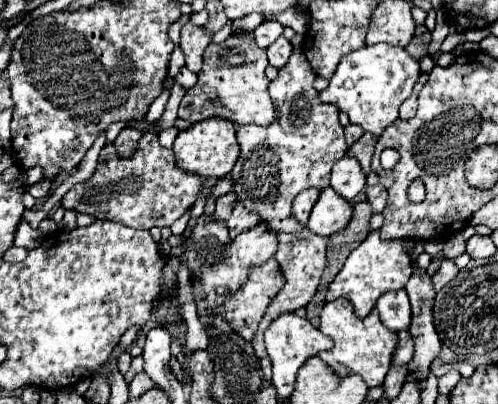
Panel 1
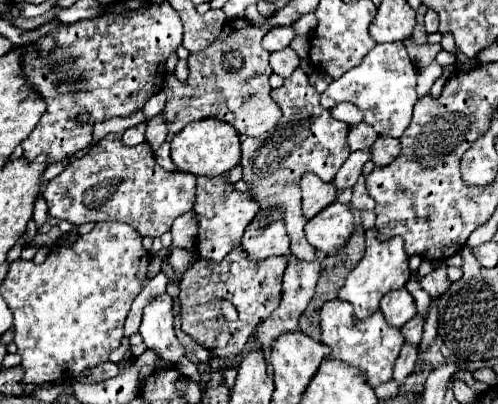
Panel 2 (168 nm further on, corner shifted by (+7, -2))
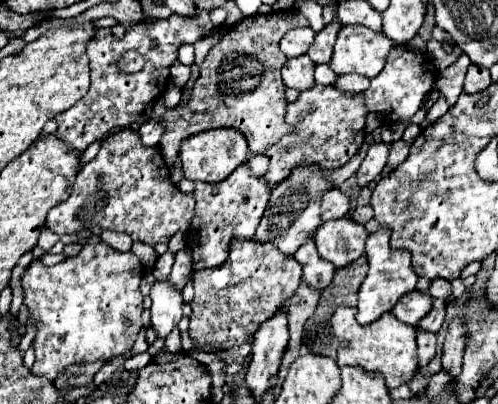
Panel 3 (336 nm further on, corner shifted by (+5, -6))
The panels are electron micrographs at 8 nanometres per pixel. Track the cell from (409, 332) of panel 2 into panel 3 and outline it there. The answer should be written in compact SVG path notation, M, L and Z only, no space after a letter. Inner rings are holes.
M432 298L432 310L418 322L418 328L424 328L428 332L438 332L444 320L444 310L446 310L446 302L440 298Z

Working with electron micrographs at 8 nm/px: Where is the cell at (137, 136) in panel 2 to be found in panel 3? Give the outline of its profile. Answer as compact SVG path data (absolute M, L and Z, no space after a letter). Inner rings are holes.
M148 120L138 128L142 144L148 144L148 146L158 146L162 132L164 132L164 124L158 120Z

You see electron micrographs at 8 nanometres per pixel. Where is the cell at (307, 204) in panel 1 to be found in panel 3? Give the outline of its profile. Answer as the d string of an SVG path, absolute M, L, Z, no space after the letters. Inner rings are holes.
M330 188L322 194L320 200L320 208L322 208L322 220L336 220L348 214L350 210L350 200L338 190L338 188Z

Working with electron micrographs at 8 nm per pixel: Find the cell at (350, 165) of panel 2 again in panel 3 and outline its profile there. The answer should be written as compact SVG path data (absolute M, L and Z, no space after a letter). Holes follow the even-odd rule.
M372 144L364 162L360 164L356 178L358 178L358 186L368 186L386 166L388 160L388 144Z

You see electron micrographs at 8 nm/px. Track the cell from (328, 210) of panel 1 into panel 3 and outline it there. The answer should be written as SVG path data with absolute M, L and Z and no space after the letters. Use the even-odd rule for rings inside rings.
M350 218L324 222L314 234L314 242L324 260L332 262L336 268L352 264L364 254L366 228Z

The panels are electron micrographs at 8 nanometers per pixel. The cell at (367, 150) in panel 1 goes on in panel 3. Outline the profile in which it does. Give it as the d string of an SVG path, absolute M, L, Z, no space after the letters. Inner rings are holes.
M396 140L390 144L390 156L388 156L388 166L394 170L398 168L398 164L402 164L406 160L410 152L410 144L404 142L404 140Z

